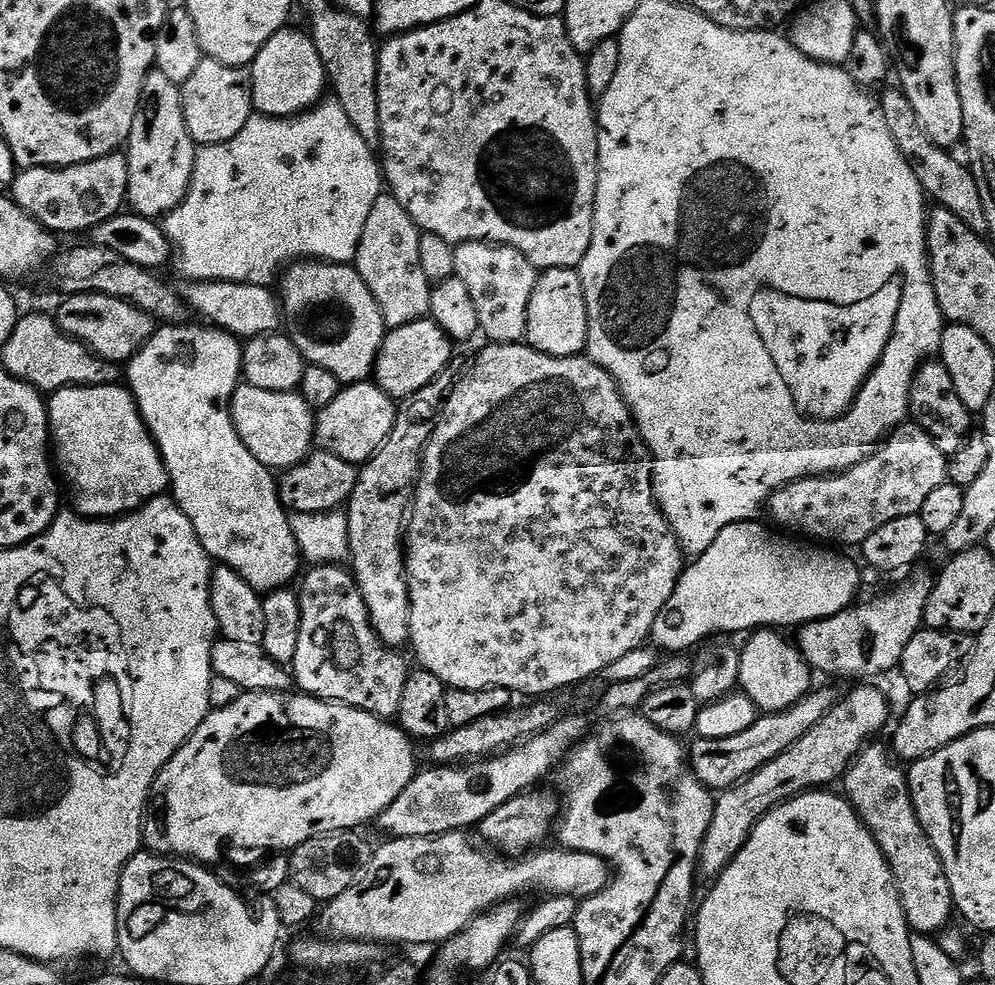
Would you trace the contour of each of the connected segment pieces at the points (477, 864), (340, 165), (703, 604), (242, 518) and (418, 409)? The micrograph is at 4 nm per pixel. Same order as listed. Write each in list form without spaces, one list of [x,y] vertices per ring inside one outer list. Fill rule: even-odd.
[[[451,832],[450,834],[442,834],[441,836],[427,836],[426,838],[388,838],[385,839],[383,842],[384,845],[381,846],[381,848],[377,847],[375,851],[373,851],[372,854],[372,861],[370,862],[370,866],[366,870],[366,874],[362,874],[362,878],[359,882],[355,884],[353,888],[350,890],[342,890],[342,894],[338,894],[338,898],[334,898],[333,900],[327,901],[319,909],[318,912],[318,921],[320,920],[320,932],[319,935],[323,937],[325,940],[363,940],[366,944],[379,944],[381,946],[389,946],[388,944],[433,944],[433,946],[439,946],[444,943],[444,941],[449,940],[450,938],[454,938],[457,934],[462,931],[463,928],[468,927],[468,925],[472,924],[474,921],[477,920],[478,917],[484,915],[486,912],[492,911],[493,908],[496,907],[497,904],[502,904],[505,902],[512,902],[515,901],[517,898],[516,896],[524,896],[527,894],[527,892],[544,892],[540,894],[547,894],[549,897],[551,896],[575,896],[577,901],[582,900],[589,900],[592,896],[597,896],[598,893],[600,893],[605,886],[608,885],[608,881],[610,879],[610,865],[605,862],[605,860],[602,860],[598,858],[597,856],[594,856],[592,854],[586,854],[585,852],[574,852],[571,850],[559,850],[560,852],[540,852],[544,850],[536,850],[533,851],[531,854],[525,855],[523,858],[520,859],[512,859],[512,858],[497,858],[495,855],[487,856],[486,853],[483,852],[480,848],[475,848],[474,845],[471,844],[470,841],[467,840],[467,835],[465,835],[464,832]]]
[[[334,98],[325,99],[309,108],[308,111],[287,118],[252,115],[246,122],[246,126],[242,126],[242,130],[233,140],[227,140],[221,144],[205,144],[197,151],[194,174],[186,198],[177,208],[163,217],[164,235],[168,237],[171,251],[175,253],[174,264],[176,260],[176,268],[181,272],[179,275],[186,280],[225,280],[268,286],[277,279],[282,266],[291,265],[305,258],[325,262],[355,261],[362,230],[366,226],[366,218],[370,218],[370,210],[374,208],[374,202],[382,194],[386,184],[382,175],[381,161],[378,156],[376,160],[376,156],[374,149],[366,142],[362,142],[362,134],[358,134],[358,130],[350,126],[350,118],[346,118],[346,110],[342,110],[342,106]]]
[[[737,520],[735,524],[726,526],[708,549],[685,567],[678,586],[674,586],[670,602],[666,602],[658,618],[654,618],[650,640],[657,649],[665,648],[668,654],[684,654],[689,651],[687,648],[695,649],[703,645],[712,638],[707,636],[715,632],[748,634],[753,630],[795,629],[799,625],[825,620],[853,607],[857,599],[856,591],[860,588],[859,563],[856,565],[850,557],[839,556],[836,552],[823,552],[820,549],[823,547],[812,542],[795,544],[791,535],[771,532],[760,523],[756,520]]]
[[[181,322],[157,327],[152,337],[140,347],[138,352],[132,355],[131,360],[127,361],[126,380],[128,376],[128,381],[126,381],[126,384],[132,396],[136,399],[136,404],[140,407],[140,413],[144,419],[144,425],[148,427],[148,433],[156,439],[156,445],[160,448],[160,456],[164,459],[164,465],[168,468],[171,499],[175,500],[177,506],[182,510],[182,514],[186,514],[186,518],[190,518],[202,546],[208,551],[209,556],[215,558],[221,565],[230,567],[238,574],[242,574],[242,578],[246,578],[246,582],[250,582],[250,586],[255,588],[257,592],[267,594],[278,588],[291,585],[290,582],[295,578],[296,571],[298,571],[298,576],[301,571],[300,564],[302,565],[300,547],[296,544],[294,530],[290,530],[289,513],[286,511],[283,502],[280,501],[277,477],[265,464],[258,462],[258,458],[254,458],[254,454],[250,454],[246,442],[242,442],[242,438],[238,438],[238,430],[232,421],[231,411],[225,407],[231,405],[236,385],[241,383],[242,380],[244,350],[241,341],[218,327],[205,326],[200,322],[192,323]]]
[[[445,370],[435,376],[422,390],[410,394],[399,401],[396,409],[394,430],[386,438],[386,442],[371,460],[363,465],[356,473],[356,485],[352,497],[346,505],[348,518],[348,554],[350,557],[350,571],[356,578],[356,585],[360,587],[362,598],[366,602],[368,621],[378,638],[387,648],[400,650],[409,643],[408,627],[410,626],[410,594],[408,593],[408,579],[404,573],[404,538],[406,535],[406,517],[410,512],[410,501],[414,496],[414,489],[420,471],[420,461],[424,458],[424,448],[432,436],[432,429],[438,419],[438,405],[452,391],[454,376]]]

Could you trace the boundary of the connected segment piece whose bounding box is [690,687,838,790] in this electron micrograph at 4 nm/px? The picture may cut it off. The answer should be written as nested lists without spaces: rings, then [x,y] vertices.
[[[819,688],[809,692],[786,710],[761,715],[754,722],[754,726],[750,726],[750,730],[742,730],[742,734],[734,734],[734,738],[697,739],[696,745],[690,748],[693,776],[698,777],[710,790],[735,788],[753,776],[758,769],[766,766],[766,762],[790,750],[790,746],[798,742],[798,738],[806,738],[806,734],[810,734],[810,730],[814,730],[814,726],[818,726],[818,722],[826,718],[826,714],[836,704],[838,696],[828,688]]]

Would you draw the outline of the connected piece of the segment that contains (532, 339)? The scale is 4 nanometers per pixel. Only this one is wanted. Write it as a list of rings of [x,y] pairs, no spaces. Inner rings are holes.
[[[549,268],[536,278],[528,307],[527,343],[551,356],[578,356],[588,347],[588,311],[580,273],[574,268]]]

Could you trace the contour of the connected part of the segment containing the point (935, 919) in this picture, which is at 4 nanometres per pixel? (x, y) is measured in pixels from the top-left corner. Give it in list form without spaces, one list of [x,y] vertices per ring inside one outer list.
[[[880,742],[869,743],[848,765],[848,770],[842,777],[842,785],[844,784],[842,792],[858,814],[858,818],[864,823],[864,827],[874,838],[874,842],[878,842],[882,854],[888,859],[909,929],[921,936],[935,937],[949,927],[948,919],[954,916],[950,882],[946,882],[946,870],[942,870],[942,862],[916,817],[905,769],[899,768],[901,765],[894,759],[887,743],[876,743]]]

